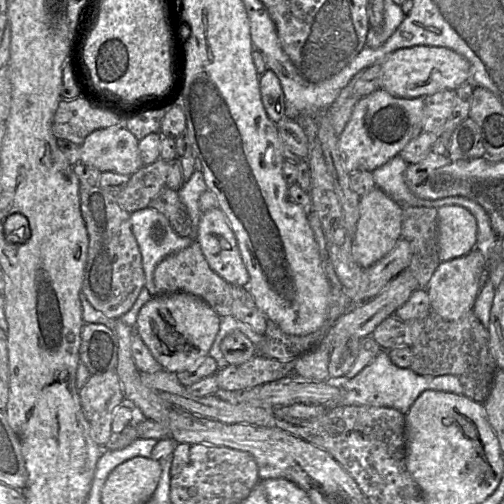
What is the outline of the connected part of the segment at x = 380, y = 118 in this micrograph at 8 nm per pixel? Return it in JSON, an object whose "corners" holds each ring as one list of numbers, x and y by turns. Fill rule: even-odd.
{"corners":[[382,89,360,98,352,110,349,122,338,136,337,147,344,170,349,175,359,170,373,172,397,156,411,139,423,132,423,111,424,98,397,98]]}

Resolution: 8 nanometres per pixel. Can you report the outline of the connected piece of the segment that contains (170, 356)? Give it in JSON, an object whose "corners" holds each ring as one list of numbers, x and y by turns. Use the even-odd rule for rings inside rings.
{"corners":[[176,292,152,297,139,311,134,331,163,369,179,373,209,354,220,320,221,317,199,297]]}

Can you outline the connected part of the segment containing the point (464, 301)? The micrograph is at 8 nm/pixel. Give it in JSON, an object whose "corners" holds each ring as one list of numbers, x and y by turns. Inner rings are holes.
{"corners":[[477,248,461,258,441,262,426,287,431,313,445,321,455,321,472,312,481,281,487,279,486,258]]}

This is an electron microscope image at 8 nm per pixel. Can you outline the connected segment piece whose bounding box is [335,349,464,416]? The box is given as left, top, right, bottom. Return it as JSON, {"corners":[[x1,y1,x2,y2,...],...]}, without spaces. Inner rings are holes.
{"corners":[[381,349,374,360,356,377,337,382,340,388,339,402,335,406,366,405,372,407,394,408,404,414,408,413,419,395,426,390,445,391,463,395,463,387,457,376,421,376,409,368,399,368,389,357,389,352]]}

